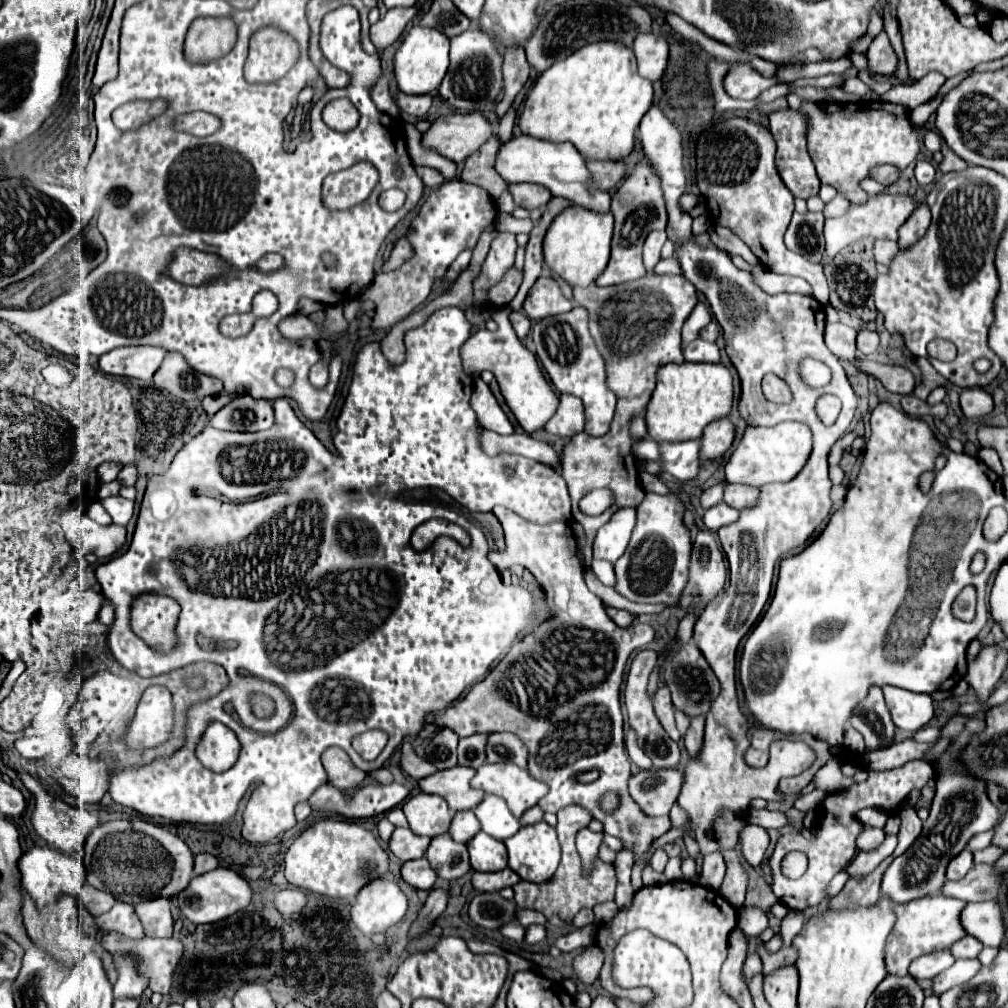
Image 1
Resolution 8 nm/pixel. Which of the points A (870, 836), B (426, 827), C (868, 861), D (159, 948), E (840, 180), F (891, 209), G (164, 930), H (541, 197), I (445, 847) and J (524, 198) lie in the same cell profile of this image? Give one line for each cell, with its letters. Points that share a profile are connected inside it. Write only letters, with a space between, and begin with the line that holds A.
A
B
C
D
E
F
G
H J
I

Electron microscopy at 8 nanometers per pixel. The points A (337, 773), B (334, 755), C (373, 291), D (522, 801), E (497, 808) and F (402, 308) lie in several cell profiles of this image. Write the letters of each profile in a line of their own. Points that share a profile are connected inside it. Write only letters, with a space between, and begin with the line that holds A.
A B
C F
D
E

